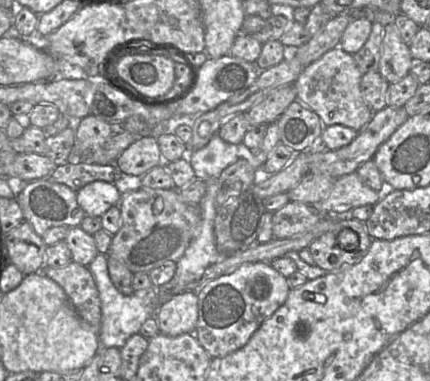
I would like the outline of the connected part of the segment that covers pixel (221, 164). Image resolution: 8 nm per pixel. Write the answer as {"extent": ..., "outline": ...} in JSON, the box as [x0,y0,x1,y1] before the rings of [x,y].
{"extent":[187,133,241,181],"outline":[[[218,133],[201,149],[189,151],[187,159],[191,164],[195,176],[207,181],[217,178],[222,171],[241,158],[238,145],[225,142]]]}

